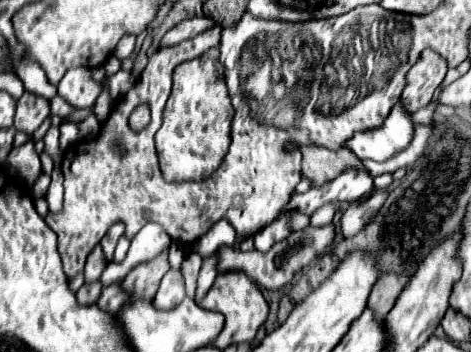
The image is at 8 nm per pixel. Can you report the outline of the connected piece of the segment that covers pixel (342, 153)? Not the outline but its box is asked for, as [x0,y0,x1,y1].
[302,145,366,187]

